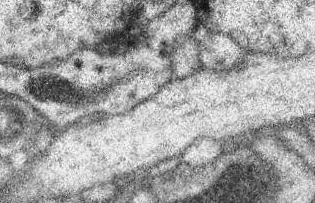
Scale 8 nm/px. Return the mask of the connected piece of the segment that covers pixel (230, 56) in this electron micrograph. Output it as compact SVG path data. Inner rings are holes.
M201 32L197 41L199 60L205 64L205 68L223 70L237 64L235 60L237 60L237 54L241 54L241 48L229 36L222 33ZM223 62L225 66L219 66Z

